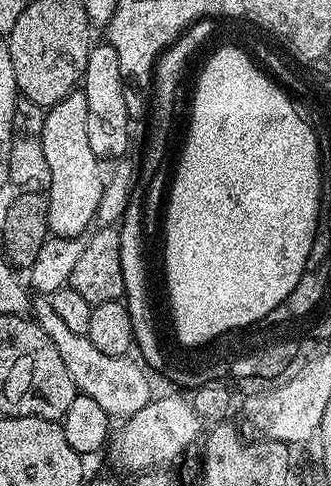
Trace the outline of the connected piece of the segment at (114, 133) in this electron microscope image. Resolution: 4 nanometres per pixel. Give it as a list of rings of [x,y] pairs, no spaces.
[[[94,44],[90,47],[80,88],[88,100],[88,145],[92,147],[92,152],[96,152],[99,160],[107,160],[106,158],[122,158],[129,152],[132,123],[126,107],[127,87],[120,72],[116,48],[109,44],[101,45]]]

